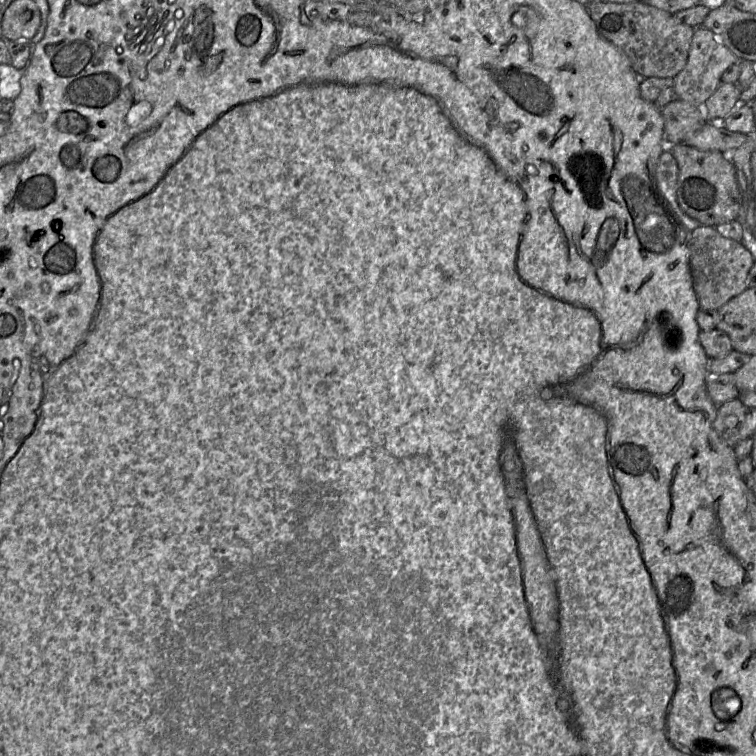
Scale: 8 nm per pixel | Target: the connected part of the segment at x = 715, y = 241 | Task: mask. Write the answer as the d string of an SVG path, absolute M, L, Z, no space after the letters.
M698 226L688 234L690 272L699 309L718 310L748 288L747 278L755 260L739 241L721 236L713 226Z

